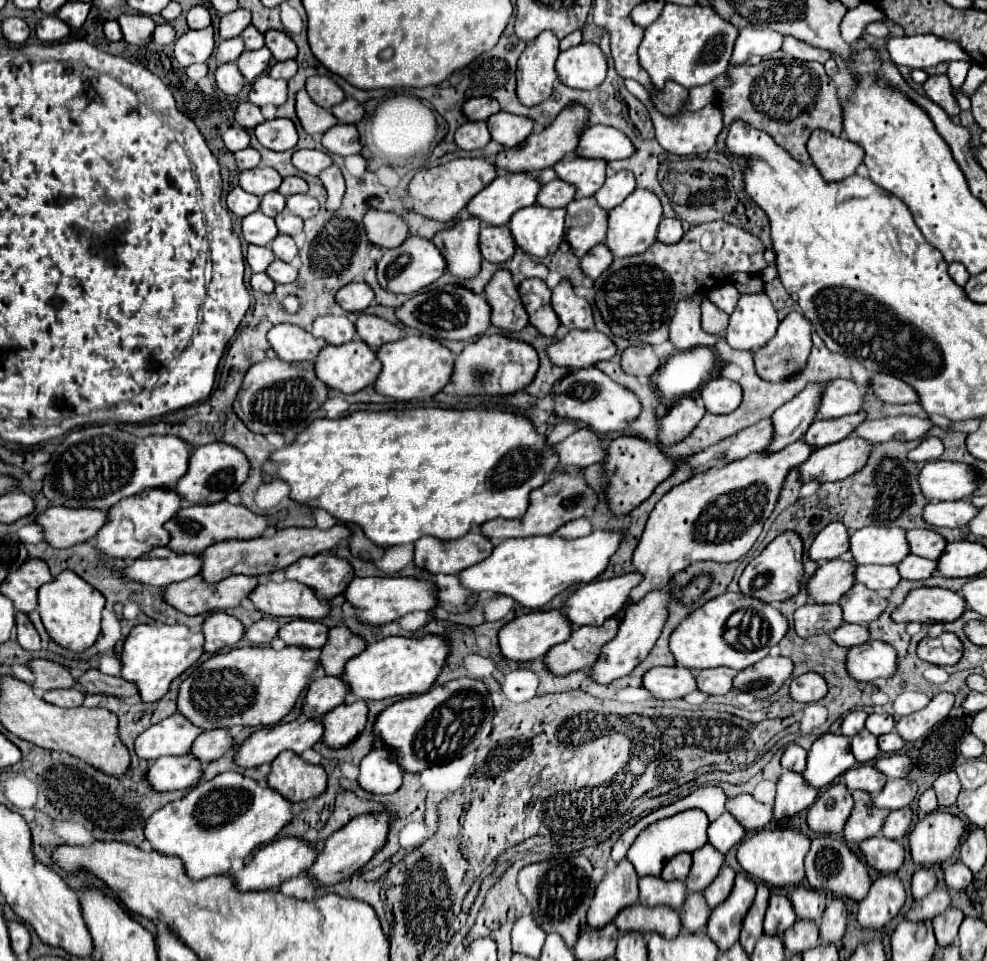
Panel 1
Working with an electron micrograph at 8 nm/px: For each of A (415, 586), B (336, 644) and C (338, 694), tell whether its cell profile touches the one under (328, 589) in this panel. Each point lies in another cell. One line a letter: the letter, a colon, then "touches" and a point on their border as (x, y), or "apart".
A: touches (347, 584)
B: apart
C: apart

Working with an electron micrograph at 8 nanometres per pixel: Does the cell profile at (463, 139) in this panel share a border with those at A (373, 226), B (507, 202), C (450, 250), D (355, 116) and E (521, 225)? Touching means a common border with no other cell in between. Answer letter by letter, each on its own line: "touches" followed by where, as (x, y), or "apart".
A: apart
B: apart
C: apart
D: apart
E: apart

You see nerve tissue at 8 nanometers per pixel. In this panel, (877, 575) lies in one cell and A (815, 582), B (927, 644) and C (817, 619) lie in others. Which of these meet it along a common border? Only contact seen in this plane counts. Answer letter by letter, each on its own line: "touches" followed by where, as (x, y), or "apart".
A: touches (852, 574)
B: apart
C: apart

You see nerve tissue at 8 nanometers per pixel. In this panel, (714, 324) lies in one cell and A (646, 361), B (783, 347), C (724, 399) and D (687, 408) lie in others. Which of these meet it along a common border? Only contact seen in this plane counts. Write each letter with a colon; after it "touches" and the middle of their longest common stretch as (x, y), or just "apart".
A: apart
B: apart
C: apart
D: apart

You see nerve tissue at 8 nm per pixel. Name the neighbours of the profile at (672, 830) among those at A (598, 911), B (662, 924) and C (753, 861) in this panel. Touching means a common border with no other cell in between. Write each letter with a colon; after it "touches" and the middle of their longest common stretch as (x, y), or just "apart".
A: touches (632, 867)
B: apart
C: apart

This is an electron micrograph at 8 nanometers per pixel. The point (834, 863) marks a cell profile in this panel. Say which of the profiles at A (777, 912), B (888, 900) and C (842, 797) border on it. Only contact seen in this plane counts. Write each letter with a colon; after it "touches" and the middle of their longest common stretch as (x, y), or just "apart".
A: apart
B: touches (867, 893)
C: touches (829, 834)

